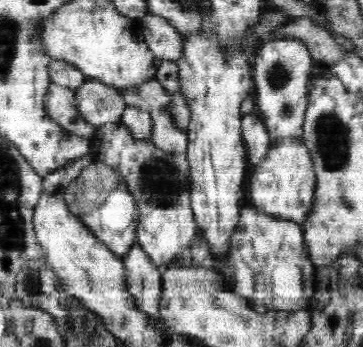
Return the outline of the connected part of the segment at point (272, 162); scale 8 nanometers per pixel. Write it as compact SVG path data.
M301 140L285 141L276 148L271 147L268 156L261 161L251 176L250 206L258 213L300 226L309 222L316 205L317 175L311 154Z

